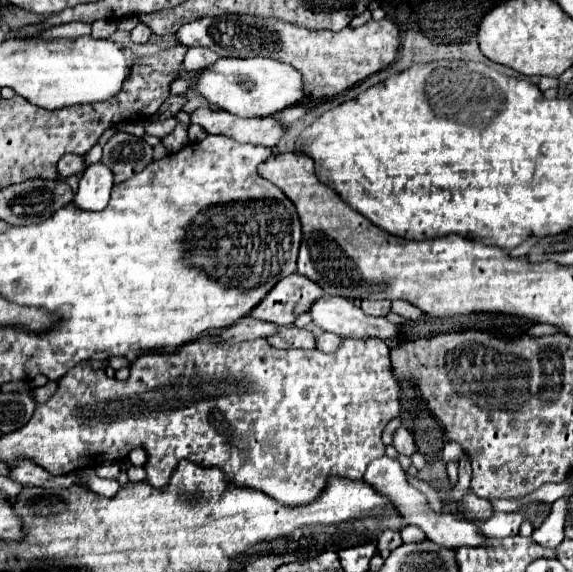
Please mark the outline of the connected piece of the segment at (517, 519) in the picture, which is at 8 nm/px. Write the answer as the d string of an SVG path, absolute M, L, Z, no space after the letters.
M494 513L488 521L474 521L480 527L480 533L486 533L486 537L510 537L516 535L520 525L524 521L524 513Z

